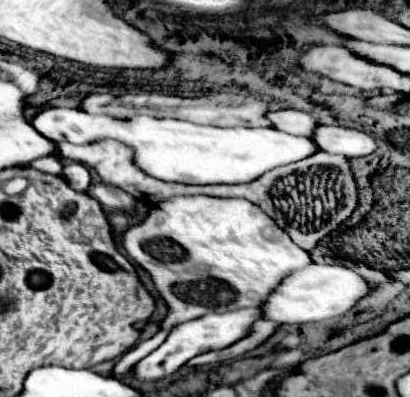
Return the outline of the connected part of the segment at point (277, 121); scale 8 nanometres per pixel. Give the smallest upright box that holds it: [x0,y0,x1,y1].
[265,110,317,134]

